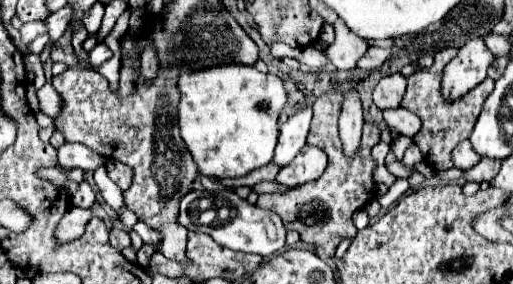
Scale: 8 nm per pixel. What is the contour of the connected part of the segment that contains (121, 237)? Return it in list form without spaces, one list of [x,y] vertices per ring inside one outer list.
[[[111,229],[111,231],[109,231],[109,243],[111,243],[117,251],[121,251],[121,249],[125,249],[125,247],[131,245],[131,239],[129,239],[129,233],[127,233],[127,231]]]

